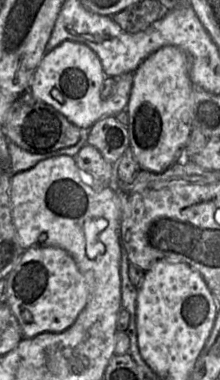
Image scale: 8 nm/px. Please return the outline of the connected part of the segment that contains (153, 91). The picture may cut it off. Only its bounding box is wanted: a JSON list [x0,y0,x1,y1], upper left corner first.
[126,45,194,173]

